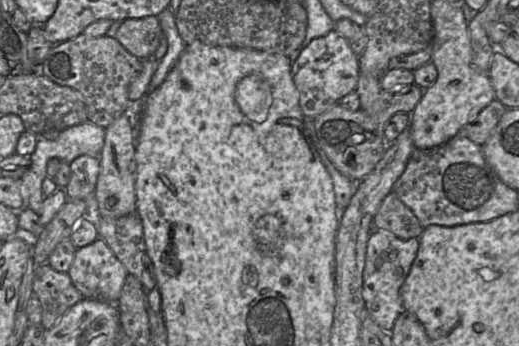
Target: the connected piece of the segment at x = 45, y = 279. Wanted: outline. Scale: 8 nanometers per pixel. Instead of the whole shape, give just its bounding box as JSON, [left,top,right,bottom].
[33,263,83,328]

